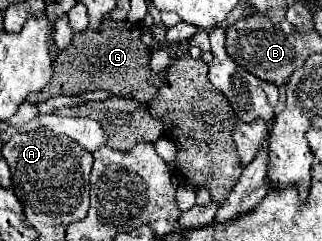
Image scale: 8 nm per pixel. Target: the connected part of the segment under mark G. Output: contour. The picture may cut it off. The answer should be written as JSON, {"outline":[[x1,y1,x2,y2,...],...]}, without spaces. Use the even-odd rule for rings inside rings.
{"outline":[[109,17,103,19,99,31,85,29,75,33,71,45,57,53,53,63,53,79,47,89,29,95,29,103,41,103,57,95,77,95,85,91,97,91,101,87,109,87,109,93,129,93,140,103,148,104,153,99,161,85,161,79,155,83,149,81,149,57,153,53,151,47,145,47,141,41,141,25,131,21,111,21]]}

